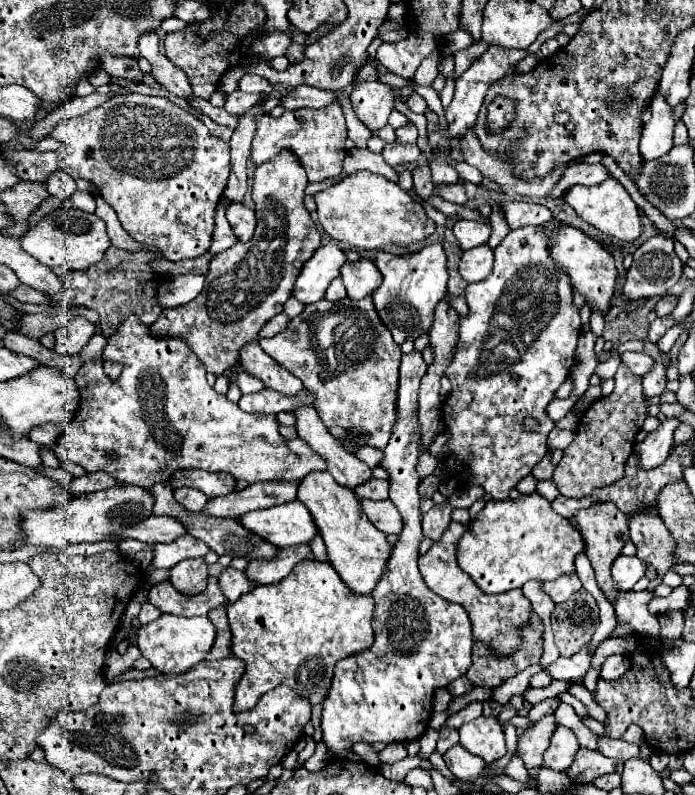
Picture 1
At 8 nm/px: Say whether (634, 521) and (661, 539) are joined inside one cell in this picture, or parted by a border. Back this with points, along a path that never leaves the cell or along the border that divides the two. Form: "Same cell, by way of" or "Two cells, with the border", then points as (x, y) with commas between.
Same cell, by way of (647, 521)

